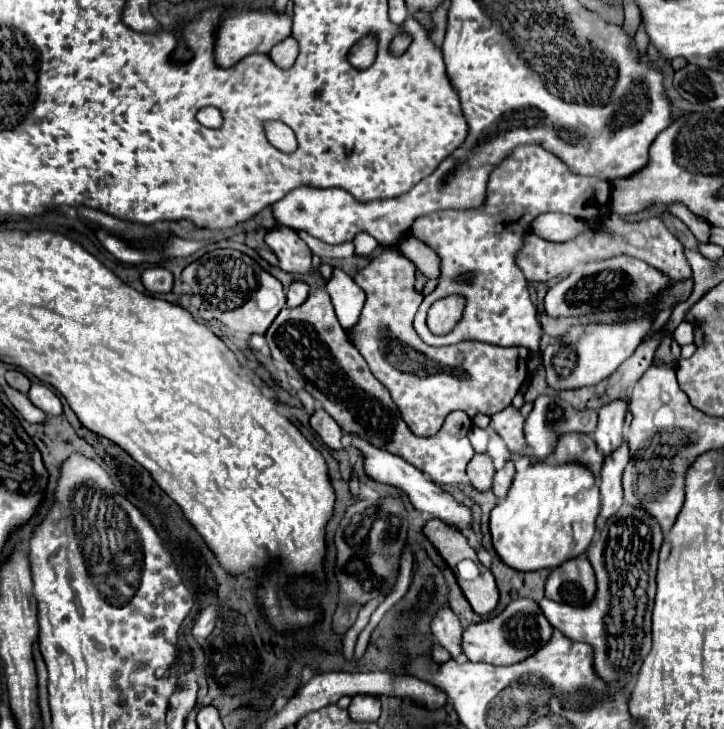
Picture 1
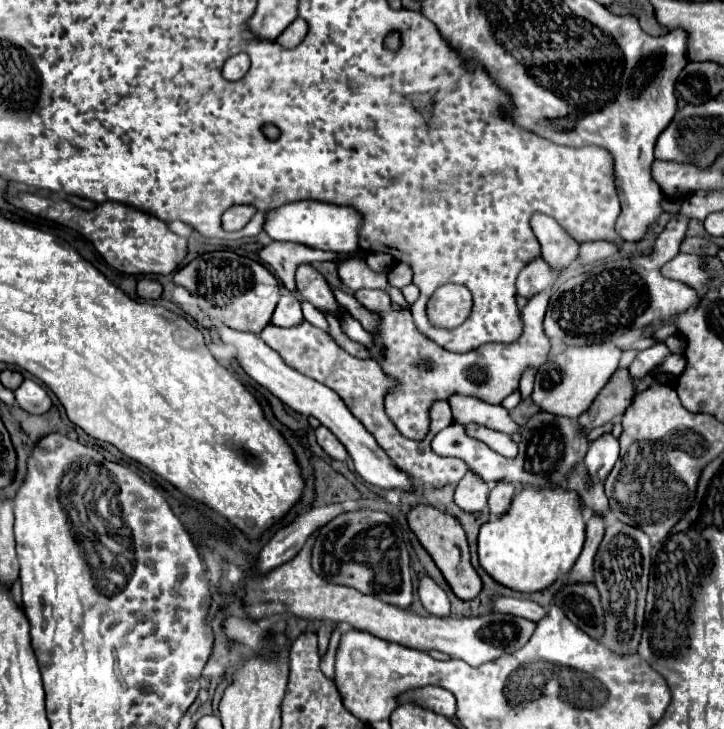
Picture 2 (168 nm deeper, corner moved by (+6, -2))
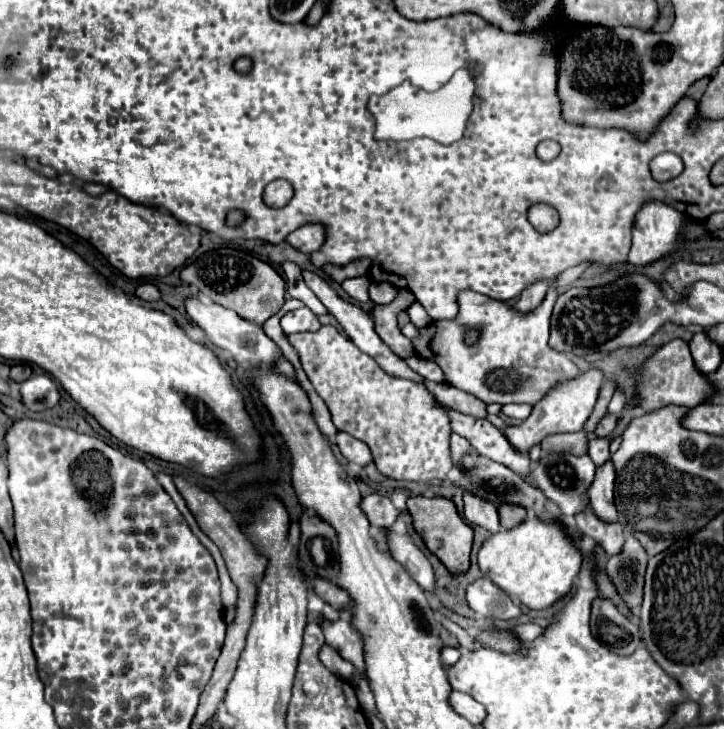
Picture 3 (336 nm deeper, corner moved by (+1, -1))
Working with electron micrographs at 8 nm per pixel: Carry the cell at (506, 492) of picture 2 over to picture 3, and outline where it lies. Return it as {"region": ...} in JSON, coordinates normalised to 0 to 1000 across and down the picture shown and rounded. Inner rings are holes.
{"region":[[[691,690],[688,706],[691,706],[693,726],[707,726],[727,709],[727,701],[724,701],[724,695],[713,695],[707,690]]]}

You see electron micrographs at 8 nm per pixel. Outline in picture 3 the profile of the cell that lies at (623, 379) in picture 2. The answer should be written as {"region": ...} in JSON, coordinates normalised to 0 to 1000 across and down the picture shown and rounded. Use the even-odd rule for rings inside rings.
{"region":[[[837,567],[837,569],[829,575],[826,586],[823,586],[823,597],[843,597],[843,594],[848,591],[848,586],[851,586],[851,578],[854,578],[851,569]]]}

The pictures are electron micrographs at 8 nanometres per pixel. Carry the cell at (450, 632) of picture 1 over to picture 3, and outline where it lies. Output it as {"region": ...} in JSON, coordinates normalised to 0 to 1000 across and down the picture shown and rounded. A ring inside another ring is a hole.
{"region":[[[539,731],[536,737],[541,764],[564,783],[564,789],[591,813],[599,813],[599,783],[588,761],[569,745],[566,734]]]}

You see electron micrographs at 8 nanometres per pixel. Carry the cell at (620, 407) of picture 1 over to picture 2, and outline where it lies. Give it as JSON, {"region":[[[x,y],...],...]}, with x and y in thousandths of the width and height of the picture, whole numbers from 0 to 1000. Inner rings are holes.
{"region":[[[844,595],[825,601],[808,626],[808,642],[819,661],[836,661],[847,636],[855,628],[855,609]]]}

